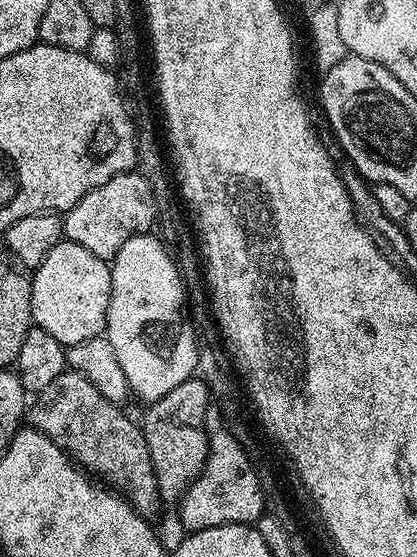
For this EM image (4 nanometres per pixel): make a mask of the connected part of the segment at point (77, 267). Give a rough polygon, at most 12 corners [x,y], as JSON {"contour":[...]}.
{"contour":[[62,239],[32,270],[32,324],[61,346],[102,332],[109,265]]}

